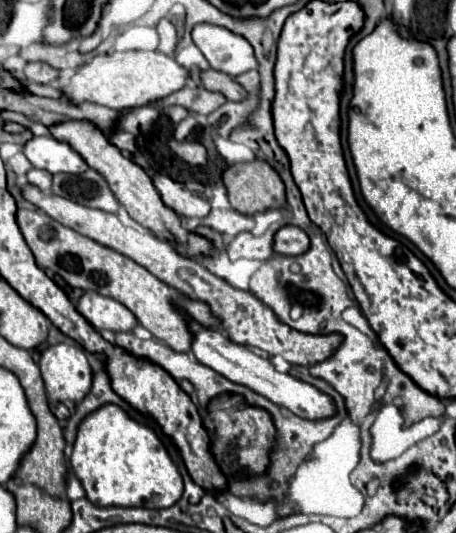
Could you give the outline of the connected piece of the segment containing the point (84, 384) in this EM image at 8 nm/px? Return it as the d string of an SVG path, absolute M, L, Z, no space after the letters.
M50 346L42 352L38 364L46 394L54 402L78 404L92 388L92 368L80 346Z

